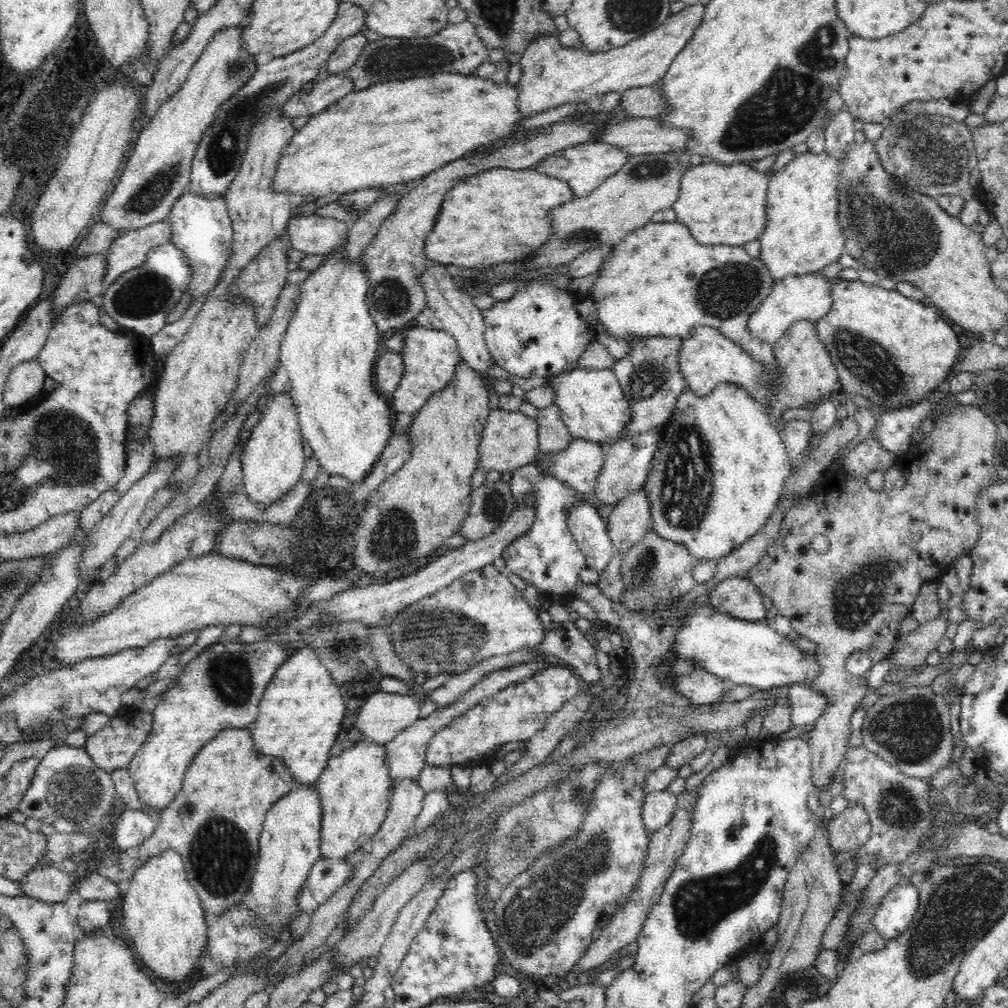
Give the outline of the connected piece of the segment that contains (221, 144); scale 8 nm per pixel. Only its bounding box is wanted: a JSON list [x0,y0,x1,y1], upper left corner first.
[188,3,366,199]

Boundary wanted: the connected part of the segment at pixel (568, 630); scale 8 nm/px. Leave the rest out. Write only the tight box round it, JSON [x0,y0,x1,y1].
[536,604,600,687]

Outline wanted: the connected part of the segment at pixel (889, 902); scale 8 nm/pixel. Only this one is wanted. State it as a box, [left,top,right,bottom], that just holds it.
[872,882,919,941]

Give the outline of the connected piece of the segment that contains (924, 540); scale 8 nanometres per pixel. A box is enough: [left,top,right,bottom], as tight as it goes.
[745,404,999,791]

